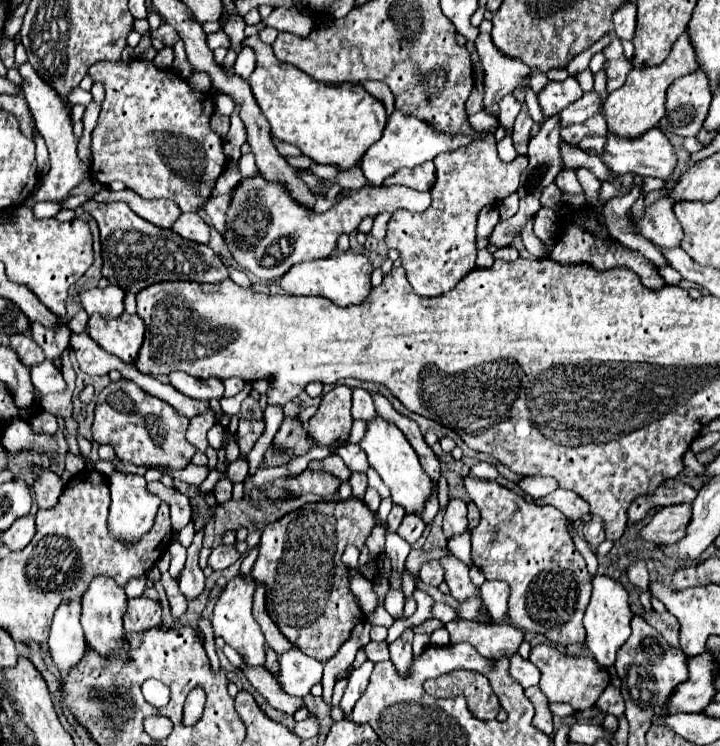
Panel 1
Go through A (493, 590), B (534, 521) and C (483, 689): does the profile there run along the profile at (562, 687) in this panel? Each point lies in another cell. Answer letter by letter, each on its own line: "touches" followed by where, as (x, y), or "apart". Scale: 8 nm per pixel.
A: apart
B: touches (554, 645)
C: apart

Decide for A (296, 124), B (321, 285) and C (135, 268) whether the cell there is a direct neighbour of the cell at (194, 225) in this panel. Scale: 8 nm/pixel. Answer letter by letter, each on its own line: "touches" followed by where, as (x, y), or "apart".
A: apart
B: apart
C: touches (187, 238)

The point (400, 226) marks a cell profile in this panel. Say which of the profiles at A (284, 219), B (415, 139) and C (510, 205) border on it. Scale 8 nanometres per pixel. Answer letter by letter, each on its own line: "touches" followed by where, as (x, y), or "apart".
A: touches (416, 211)
B: touches (452, 149)
C: touches (507, 197)

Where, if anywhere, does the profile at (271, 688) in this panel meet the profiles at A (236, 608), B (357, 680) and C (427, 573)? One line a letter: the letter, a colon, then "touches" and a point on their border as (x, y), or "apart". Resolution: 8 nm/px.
A: touches (255, 665)
B: apart
C: apart

